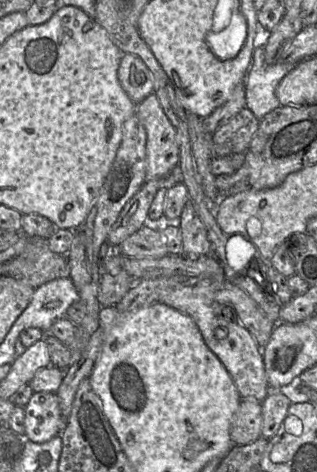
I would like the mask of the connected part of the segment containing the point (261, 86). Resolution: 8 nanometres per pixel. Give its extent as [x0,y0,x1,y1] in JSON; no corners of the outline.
[245,32,297,120]

